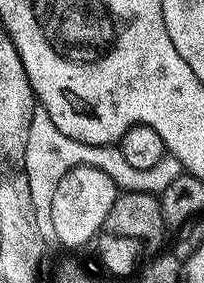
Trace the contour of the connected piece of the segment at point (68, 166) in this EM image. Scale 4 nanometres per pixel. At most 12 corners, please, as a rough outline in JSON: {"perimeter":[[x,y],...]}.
{"perimeter":[[40,105],[24,164],[36,214],[77,166],[112,172],[127,191],[161,196],[184,173],[169,156],[132,168],[117,145],[64,136]]}

